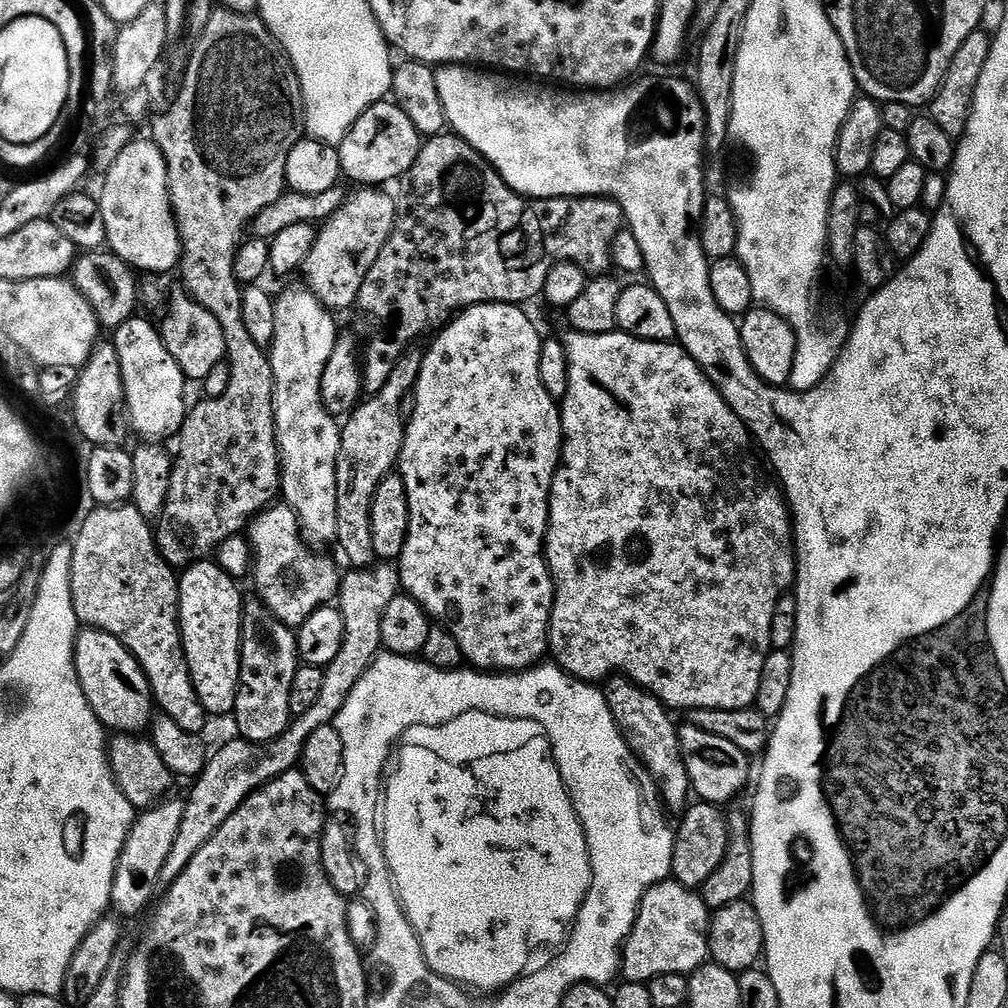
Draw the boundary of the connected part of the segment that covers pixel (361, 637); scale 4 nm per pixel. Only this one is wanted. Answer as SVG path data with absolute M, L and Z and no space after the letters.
M388 562L348 571L350 572L343 573L338 597L338 607L344 616L342 650L338 650L338 658L334 658L334 662L330 662L324 669L322 691L319 694L318 702L306 714L295 717L289 723L287 730L273 743L273 749L269 745L235 738L236 740L222 744L216 750L219 756L252 756L252 776L256 776L256 780L267 779L268 774L264 768L268 766L276 768L275 773L280 775L293 771L299 765L308 738L322 725L332 724L335 721L342 706L346 704L350 690L354 690L354 686L358 686L362 674L366 674L368 667L376 661L376 657L382 651L380 643L382 614L386 614L386 606L390 606L390 602L401 591L400 573Z

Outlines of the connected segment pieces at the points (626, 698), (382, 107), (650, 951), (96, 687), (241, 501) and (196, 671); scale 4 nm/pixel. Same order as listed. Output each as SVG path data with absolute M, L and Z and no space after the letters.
M623 682L616 685L612 692L607 693L608 705L614 714L616 724L624 735L629 749L636 752L644 759L644 764L660 779L660 788L664 793L662 800L665 805L671 800L674 802L674 810L680 810L689 803L690 785L688 771L684 765L684 753L682 751L682 736L676 733L676 724L671 720L663 702L651 692L639 688L637 684Z
M385 98L370 106L352 124L352 129L338 146L340 170L345 177L357 180L360 186L384 186L387 180L407 177L419 156L422 137L420 131L406 118L400 105Z
M669 878L647 888L636 911L632 933L622 949L622 976L628 982L647 982L658 974L691 974L709 959L710 909L699 891Z
M97 628L81 631L76 637L76 673L86 694L86 702L90 702L94 714L105 729L116 734L140 734L143 733L143 728L145 731L151 725L154 719L152 687L148 685L143 666L136 661L134 654L130 654L121 640L100 632Z
M221 391L213 400L193 403L180 427L179 440L180 457L174 460L168 500L178 501L176 517L196 528L198 547L215 549L231 536L241 535L261 512L277 503L274 490L280 486L280 447L276 441L274 398L228 398Z
M197 562L179 577L180 637L194 690L209 717L231 717L236 711L236 691L240 689L240 627L245 597L236 589L237 581L216 562Z

